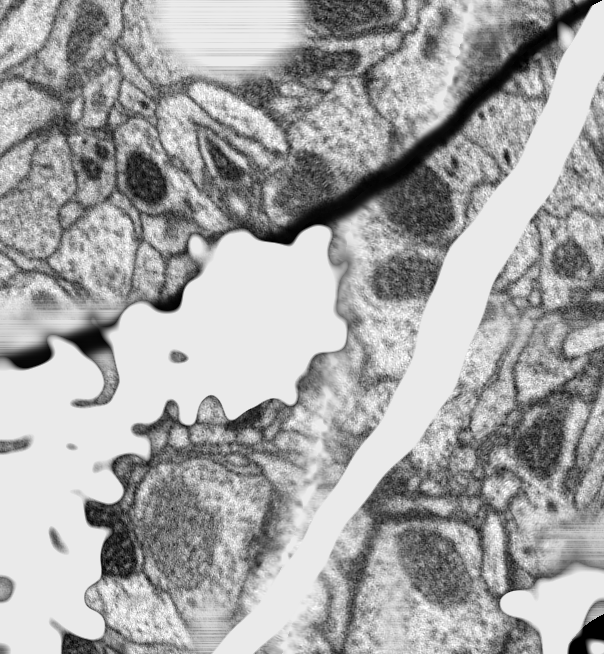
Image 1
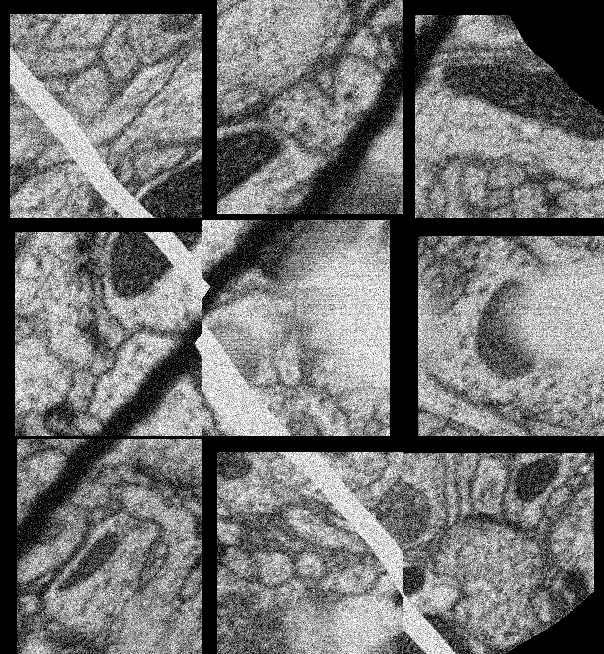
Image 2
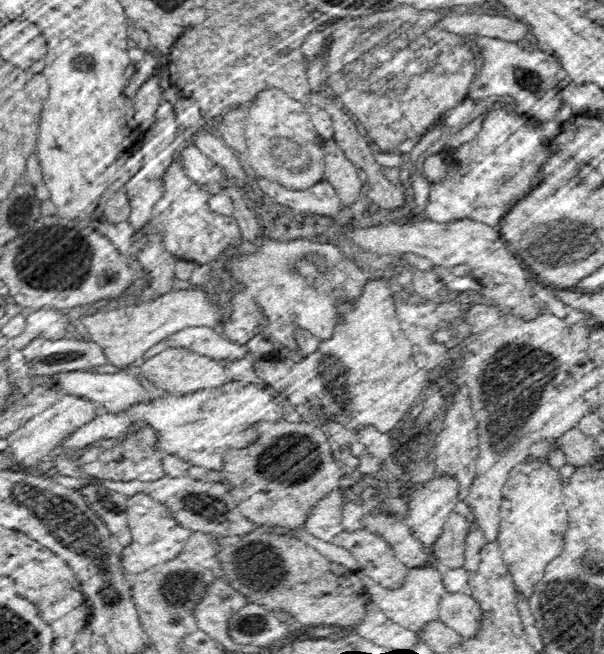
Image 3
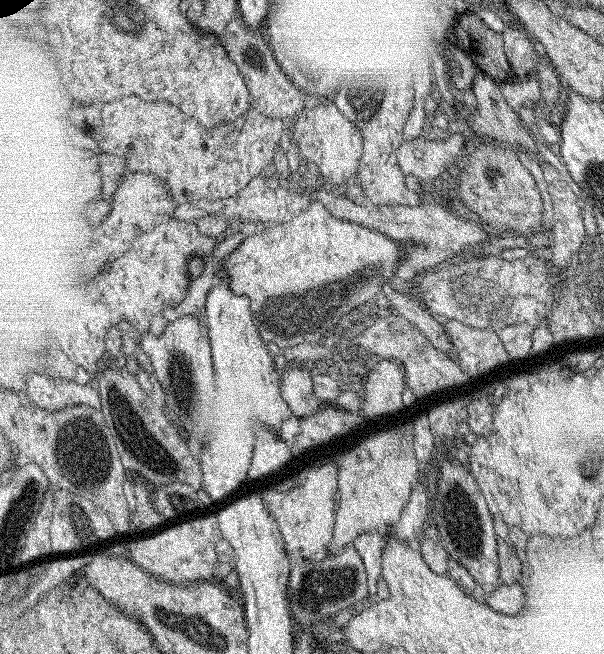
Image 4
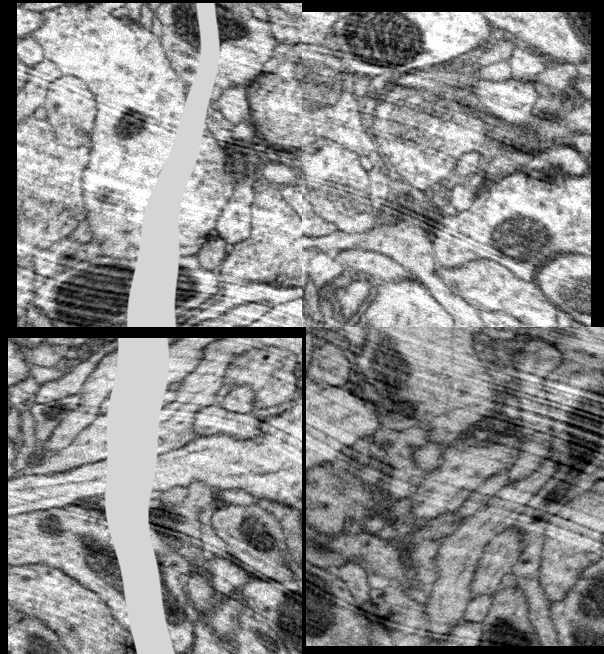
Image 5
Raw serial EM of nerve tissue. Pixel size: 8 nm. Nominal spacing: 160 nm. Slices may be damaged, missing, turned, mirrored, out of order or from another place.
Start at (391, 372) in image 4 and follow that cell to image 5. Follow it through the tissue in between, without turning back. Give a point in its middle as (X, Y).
(164, 431)

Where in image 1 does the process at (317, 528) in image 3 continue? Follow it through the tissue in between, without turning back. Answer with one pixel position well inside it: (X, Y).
(411, 297)

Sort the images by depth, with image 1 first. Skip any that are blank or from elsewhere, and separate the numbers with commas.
1, 3, 5, 4, 2

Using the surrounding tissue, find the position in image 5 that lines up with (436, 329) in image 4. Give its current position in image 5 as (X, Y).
(326, 239)

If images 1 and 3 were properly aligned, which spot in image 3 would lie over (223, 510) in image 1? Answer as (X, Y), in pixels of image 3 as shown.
(398, 107)

